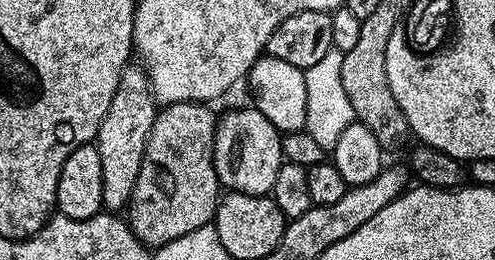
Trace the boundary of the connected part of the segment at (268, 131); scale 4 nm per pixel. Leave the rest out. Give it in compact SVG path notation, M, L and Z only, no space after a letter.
M248 105L243 111L230 111L217 120L214 164L223 188L249 195L270 195L283 162L282 135L254 105Z

